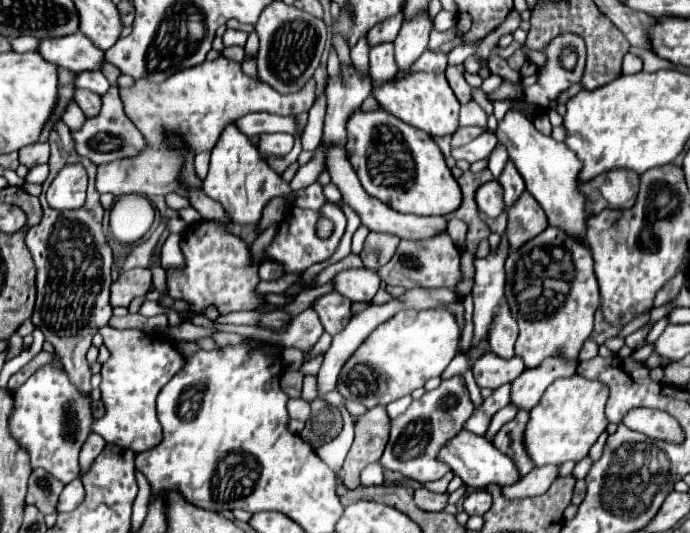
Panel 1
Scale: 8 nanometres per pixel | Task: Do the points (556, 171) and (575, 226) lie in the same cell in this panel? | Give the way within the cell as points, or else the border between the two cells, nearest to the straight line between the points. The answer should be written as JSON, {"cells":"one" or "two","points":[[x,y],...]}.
{"cells":"one","points":[[563,198]]}

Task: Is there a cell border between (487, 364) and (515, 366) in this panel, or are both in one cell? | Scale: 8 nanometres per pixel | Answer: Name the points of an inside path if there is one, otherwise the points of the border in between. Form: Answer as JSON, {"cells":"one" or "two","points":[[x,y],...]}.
{"cells":"one","points":[[501,365]]}

